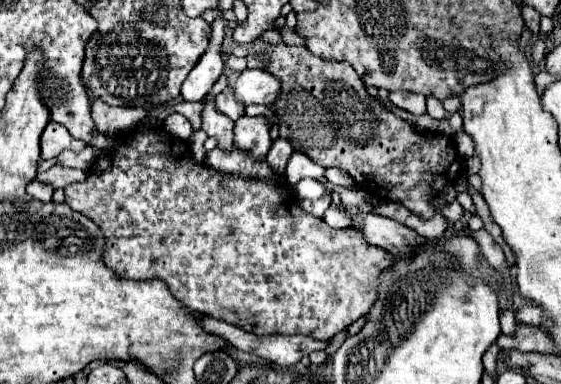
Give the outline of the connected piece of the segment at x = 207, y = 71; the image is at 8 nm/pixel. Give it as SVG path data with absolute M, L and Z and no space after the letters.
M219 17L213 23L213 37L211 37L209 51L203 55L203 59L199 59L199 63L189 73L187 81L183 81L181 85L181 97L185 101L203 101L205 95L211 91L211 87L217 83L217 79L223 73L223 59L219 53L223 35L225 35L223 23L225 23L223 17Z

